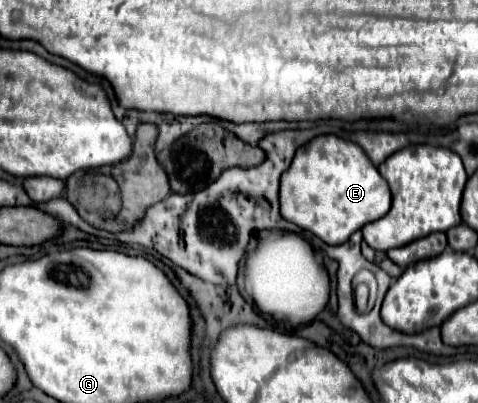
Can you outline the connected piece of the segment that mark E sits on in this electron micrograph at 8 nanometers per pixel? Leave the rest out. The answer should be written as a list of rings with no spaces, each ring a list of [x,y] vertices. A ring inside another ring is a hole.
[[[319,135],[297,149],[291,167],[281,175],[279,199],[281,217],[311,231],[327,245],[337,245],[389,211],[391,189],[357,143],[337,135]]]

